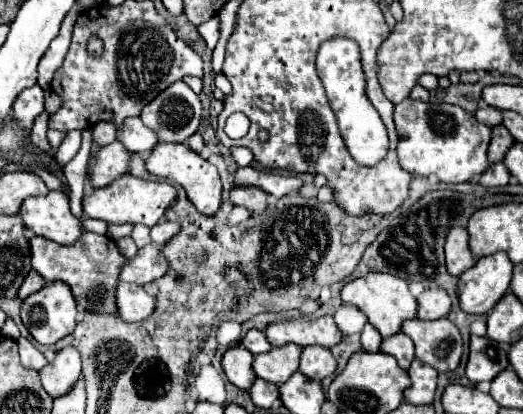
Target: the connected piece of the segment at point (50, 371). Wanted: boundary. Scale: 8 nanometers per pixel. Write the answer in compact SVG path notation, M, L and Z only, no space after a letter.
M68 346L60 350L54 362L50 362L46 368L40 370L40 380L48 396L58 398L68 394L82 374L80 368L82 364L80 364L80 354L76 354L76 348Z

